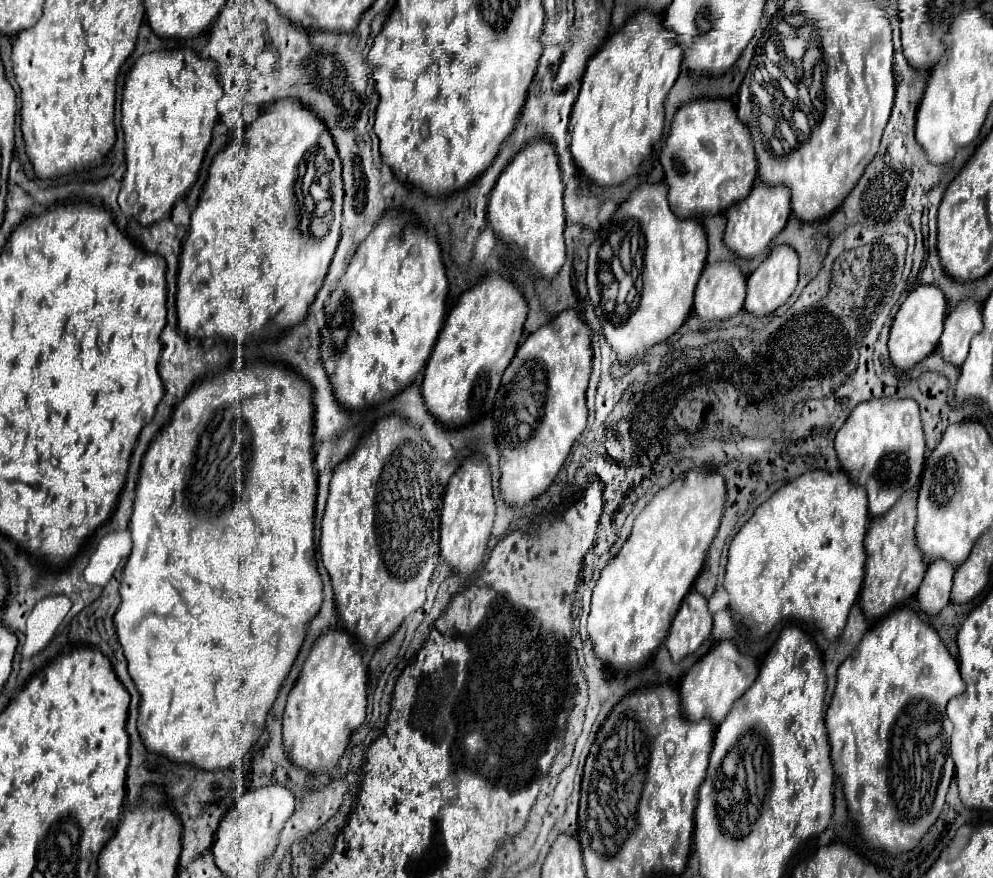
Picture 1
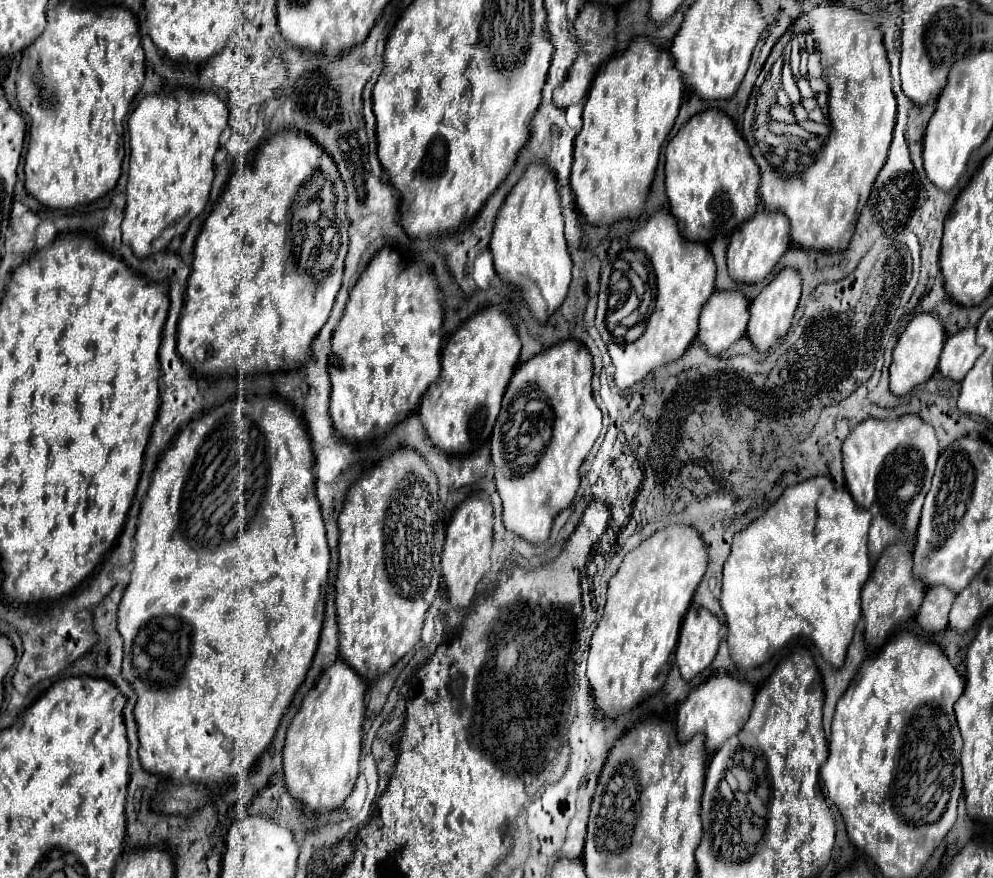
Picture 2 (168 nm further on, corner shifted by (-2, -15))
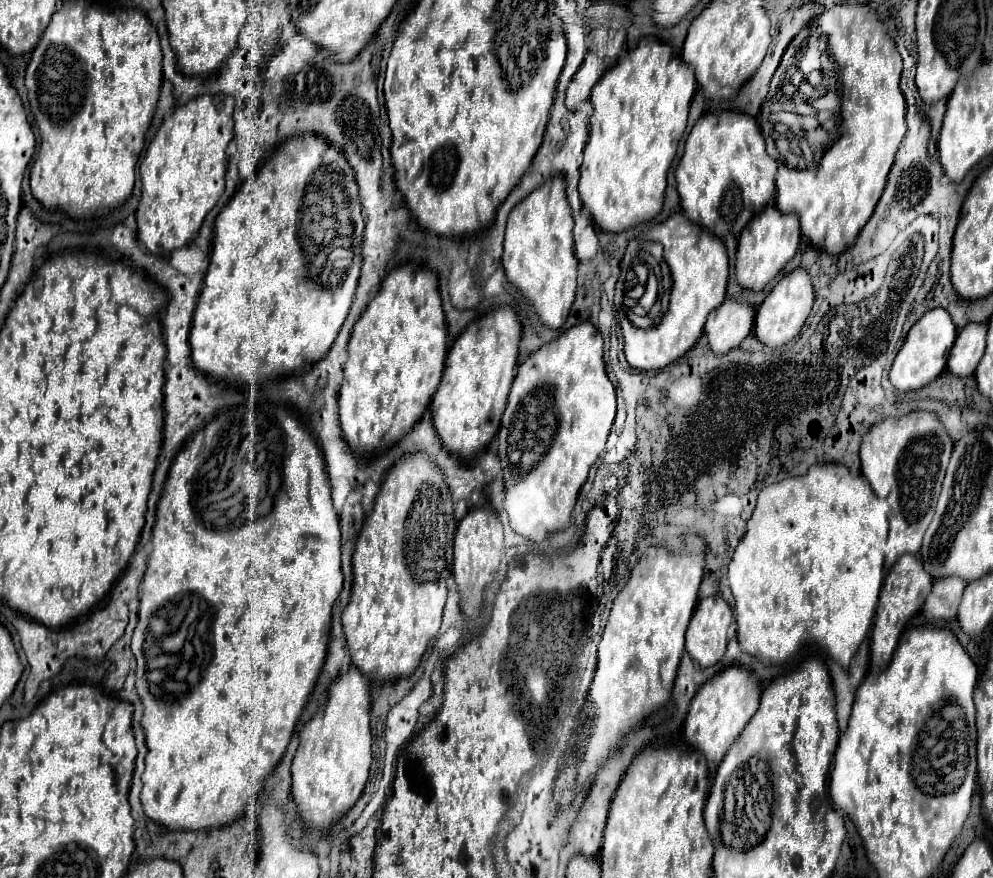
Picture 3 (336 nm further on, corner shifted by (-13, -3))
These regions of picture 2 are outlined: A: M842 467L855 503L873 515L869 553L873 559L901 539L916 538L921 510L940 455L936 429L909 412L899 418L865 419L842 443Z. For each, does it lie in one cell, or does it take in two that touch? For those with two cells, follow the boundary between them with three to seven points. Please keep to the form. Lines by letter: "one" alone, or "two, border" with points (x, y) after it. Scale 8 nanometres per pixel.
A: one

